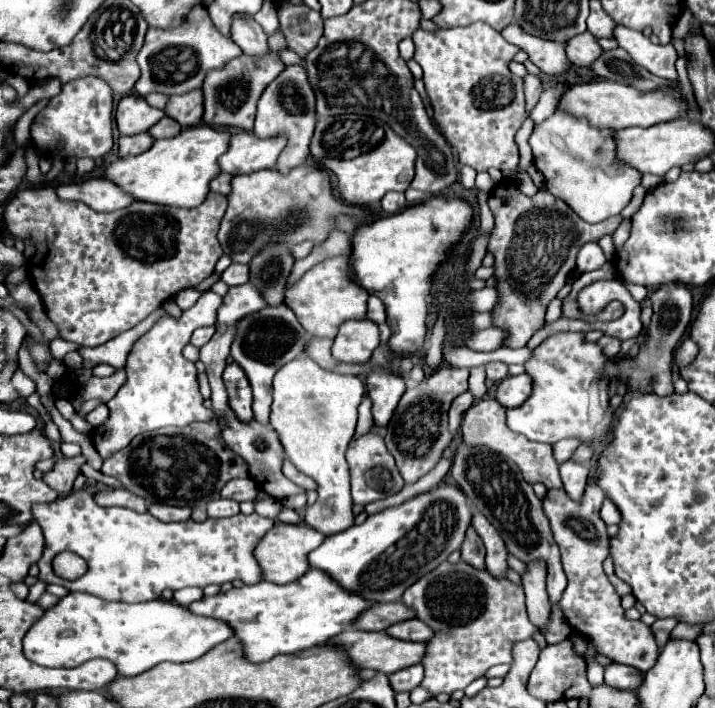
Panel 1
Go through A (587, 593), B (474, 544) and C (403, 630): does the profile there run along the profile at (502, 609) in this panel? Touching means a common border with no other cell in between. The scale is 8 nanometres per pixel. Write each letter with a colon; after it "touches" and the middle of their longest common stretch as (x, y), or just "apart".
A: apart
B: touches (472, 565)
C: touches (427, 626)

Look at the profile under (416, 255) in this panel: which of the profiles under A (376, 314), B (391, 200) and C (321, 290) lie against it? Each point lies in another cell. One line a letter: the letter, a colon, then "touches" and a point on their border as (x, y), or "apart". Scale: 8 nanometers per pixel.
A: touches (381, 302)
B: touches (399, 211)
C: touches (353, 281)

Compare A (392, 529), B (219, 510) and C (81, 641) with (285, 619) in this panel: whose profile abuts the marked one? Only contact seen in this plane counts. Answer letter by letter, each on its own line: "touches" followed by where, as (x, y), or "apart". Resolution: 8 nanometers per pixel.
A: touches (341, 586)
B: apart
C: touches (212, 618)

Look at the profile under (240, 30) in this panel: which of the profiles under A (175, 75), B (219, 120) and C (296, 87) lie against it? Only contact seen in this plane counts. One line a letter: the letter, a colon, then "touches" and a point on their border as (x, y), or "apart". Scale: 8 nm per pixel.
A: touches (237, 45)
B: touches (264, 56)
C: apart

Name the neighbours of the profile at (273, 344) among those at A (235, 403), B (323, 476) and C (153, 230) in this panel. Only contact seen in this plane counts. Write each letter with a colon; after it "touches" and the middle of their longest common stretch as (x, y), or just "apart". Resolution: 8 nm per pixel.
A: touches (249, 384)
B: touches (272, 385)
C: apart

